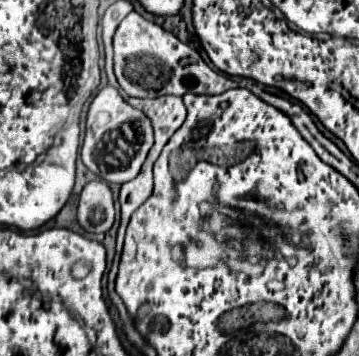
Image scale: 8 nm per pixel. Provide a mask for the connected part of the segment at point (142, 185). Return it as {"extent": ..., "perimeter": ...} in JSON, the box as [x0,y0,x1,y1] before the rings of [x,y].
{"extent":[118,160,154,236],"perimeter":[[[146,160],[140,174],[134,180],[122,184],[122,188],[120,188],[120,196],[118,196],[118,200],[120,200],[120,228],[118,228],[118,234],[120,236],[124,234],[132,212],[140,204],[144,204],[146,198],[152,194],[152,164],[154,162]]]}

